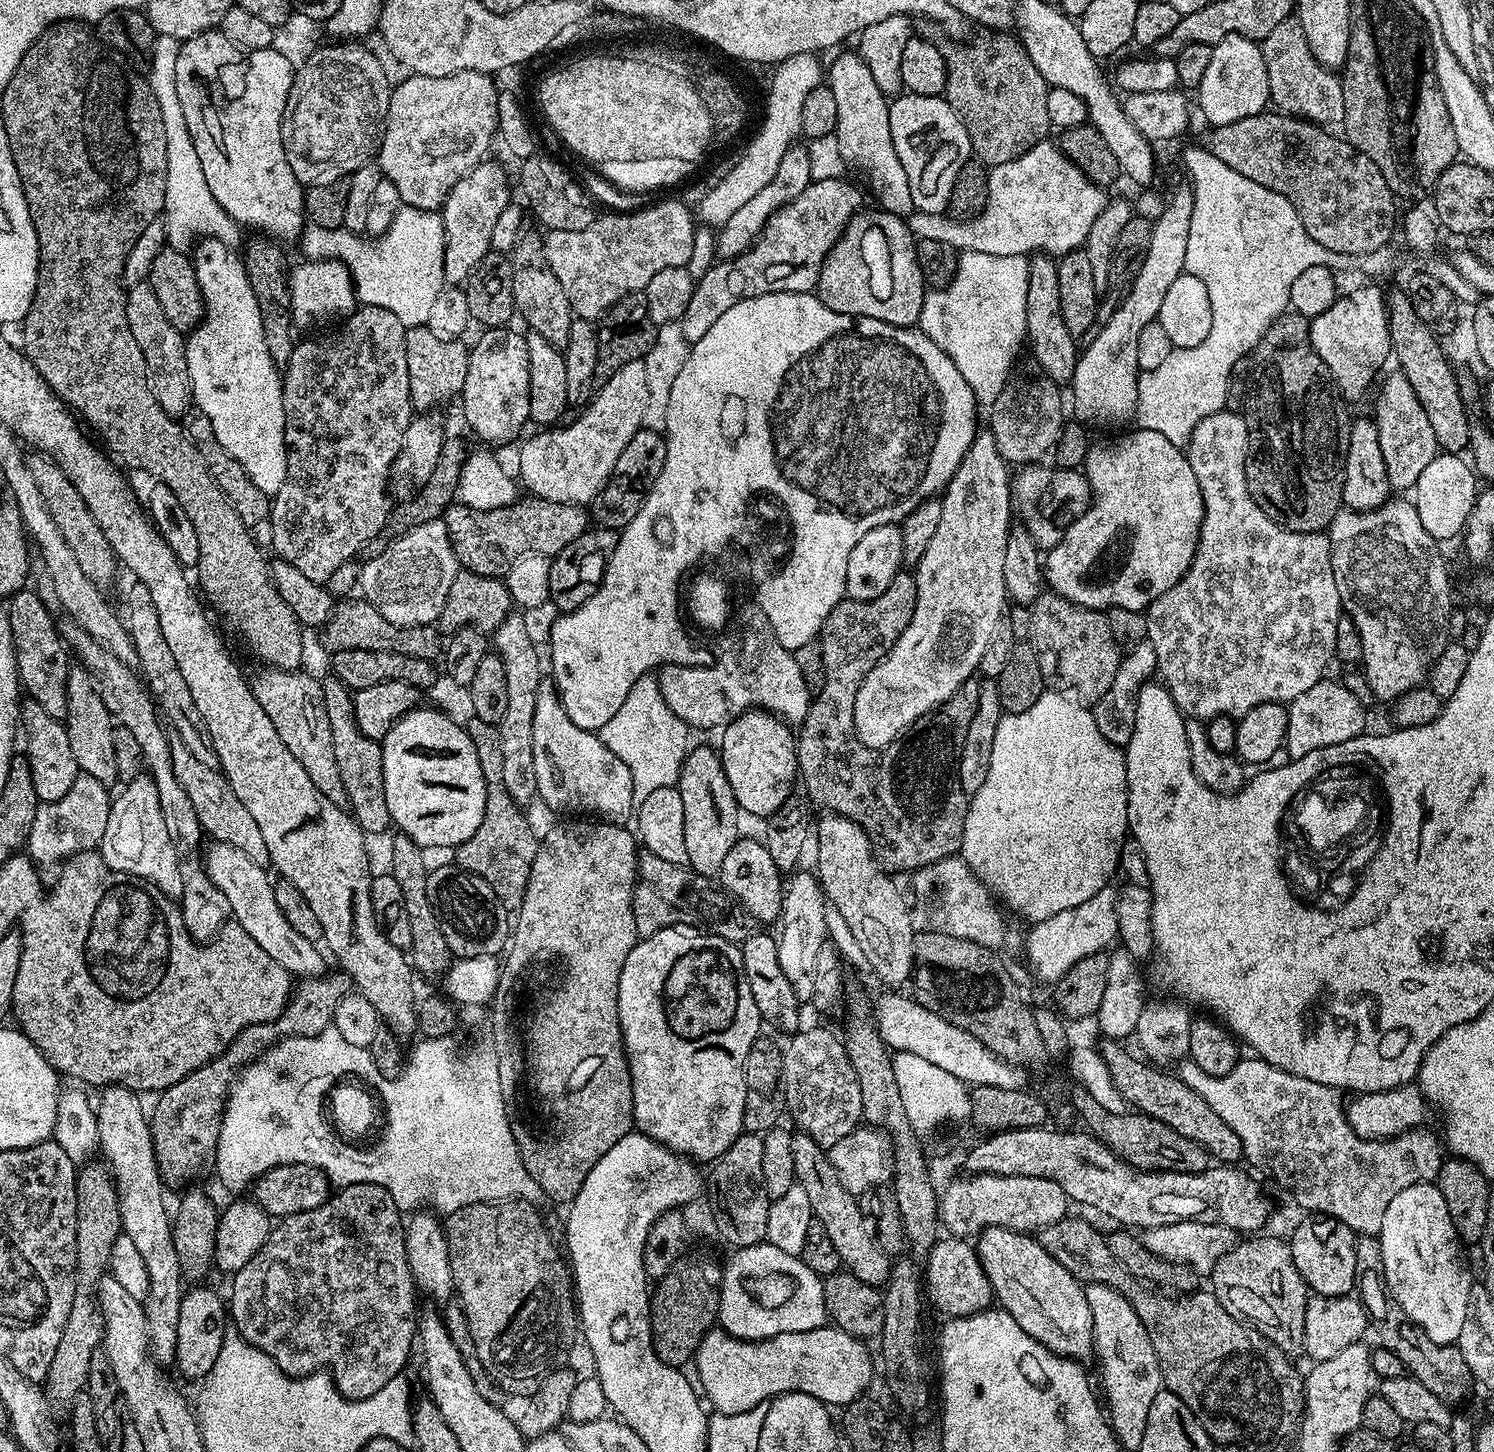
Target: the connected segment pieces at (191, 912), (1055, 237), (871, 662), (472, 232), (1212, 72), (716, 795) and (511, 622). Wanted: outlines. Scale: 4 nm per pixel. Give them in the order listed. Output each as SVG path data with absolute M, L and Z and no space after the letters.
M73 622L66 624L65 628L64 625L62 628L62 636L67 647L74 653L75 659L76 656L80 659L77 660L79 667L85 668L92 675L96 690L102 698L102 706L110 710L113 721L119 727L130 730L130 733L134 734L141 746L143 767L150 773L154 786L158 786L158 806L162 806L162 818L166 818L166 830L170 830L170 838L173 846L176 847L180 862L182 894L178 898L178 903L186 930L197 942L213 940L224 929L225 924L229 923L232 915L230 902L226 902L226 894L222 894L222 890L214 886L214 882L208 877L208 871L202 863L200 853L202 829L198 814L194 812L194 802L190 802L186 790L182 788L182 782L174 778L172 740L162 723L158 705L153 700L144 680L137 675L131 665L123 664L121 660L114 658L114 654L110 654L106 646L102 646L89 632L79 628L77 624Z
M1045 138L1040 140L1030 150L1026 150L1026 154L1022 154L1018 158L1014 158L1005 164L995 165L988 173L988 201L986 206L973 218L973 220L954 220L947 214L938 212L912 212L907 217L906 223L912 235L917 240L925 240L931 238L934 242L946 242L946 246L954 246L961 253L977 252L978 254L994 254L995 256L1028 256L1029 254L1043 254L1053 258L1059 258L1067 254L1083 249L1086 238L1090 234L1090 226L1094 226L1094 222L1098 219L1098 214L1102 214L1102 210L1110 203L1110 196L1107 196L1105 189L1099 184L1095 184L1090 178L1086 178L1082 174L1082 170L1078 170L1078 166L1074 166L1074 162L1070 162L1070 158L1064 156L1059 143L1053 142L1051 139Z
M901 570L878 598L845 598L830 610L818 637L822 646L824 684L813 695L796 736L796 767L807 799L815 807L817 804L824 808L820 810L858 822L870 840L874 858L889 874L908 874L947 856L957 855L962 846L970 803L962 790L960 775L948 768L948 764L952 764L952 756L948 756L952 744L944 744L944 740L952 740L948 732L956 728L956 720L960 720L960 736L965 736L964 724L970 724L968 716L974 718L978 700L952 704L948 728L932 724L925 736L911 741L916 748L916 764L908 760L912 752L908 752L907 739L901 738L884 748L867 748L856 736L852 715L858 686L862 686L866 674L874 670L894 642L898 642L915 604L916 577L911 571Z
M492 158L473 163L465 176L450 190L442 205L445 285L463 285L472 271L490 255L494 225L498 223L502 210L506 210L513 200L507 170L495 164Z
M1227 36L1212 45L1210 67L1207 68L1198 89L1200 112L1215 126L1236 122L1251 115L1258 115L1269 107L1266 62L1257 41L1241 36Z
M693 747L684 760L678 787L682 794L682 818L686 818L687 867L698 876L719 877L730 846L742 836L742 813L736 805L734 790L730 790L719 751L715 747Z
M510 614L498 626L494 633L494 652L502 658L502 666L506 666L506 714L502 714L500 737L502 738L502 780L506 782L506 790L519 804L528 803L536 796L536 775L534 774L534 706L538 703L538 686L546 678L546 672L540 669L540 652L528 633L528 624L520 614Z

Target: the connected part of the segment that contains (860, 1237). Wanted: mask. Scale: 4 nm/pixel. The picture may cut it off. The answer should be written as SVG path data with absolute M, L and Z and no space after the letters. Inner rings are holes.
M803 1134L793 1135L792 1141L796 1183L800 1184L810 1197L814 1219L826 1226L826 1234L830 1234L834 1247L838 1249L841 1265L847 1271L853 1272L862 1282L877 1286L887 1285L894 1260L876 1245L876 1234L872 1231L868 1219L864 1217L864 1211L860 1209L859 1199L846 1190L840 1173L829 1162L825 1149Z

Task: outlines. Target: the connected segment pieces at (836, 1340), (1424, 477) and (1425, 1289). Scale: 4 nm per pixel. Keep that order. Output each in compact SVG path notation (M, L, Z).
M825 1326L823 1328L806 1330L804 1333L780 1333L776 1337L766 1337L765 1340L739 1340L731 1336L730 1333L725 1332L722 1327L713 1327L711 1332L706 1332L702 1338L702 1342L698 1346L694 1357L694 1365L696 1364L696 1376L695 1379L698 1381L700 1379L699 1387L702 1389L704 1387L703 1395L706 1397L708 1395L707 1403L713 1404L713 1409L716 1412L725 1412L726 1414L742 1414L746 1410L750 1410L754 1406L763 1404L765 1402L771 1402L776 1399L777 1396L783 1396L785 1392L801 1392L802 1394L810 1394L822 1401L823 1404L829 1406L843 1406L851 1402L851 1400L857 1400L859 1396L865 1395L869 1391L868 1383L872 1380L872 1360L874 1364L874 1356L868 1353L868 1348L863 1339L851 1336L842 1331L841 1328L835 1326Z
M1437 453L1422 470L1421 477L1412 489L1412 501L1418 510L1422 526L1437 542L1459 537L1468 522L1470 510L1478 495L1477 475L1473 467L1457 453Z
M1415 1184L1394 1194L1382 1217L1378 1239L1384 1283L1396 1305L1424 1331L1430 1342L1456 1344L1472 1303L1474 1281L1464 1261L1461 1238L1437 1185Z

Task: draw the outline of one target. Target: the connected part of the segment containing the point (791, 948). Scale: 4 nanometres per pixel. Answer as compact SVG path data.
M811 871L800 872L787 881L784 901L778 921L778 962L782 962L782 974L794 986L794 994L802 1002L814 997L814 977L818 966L818 950L829 939L826 928L826 897L820 881Z

